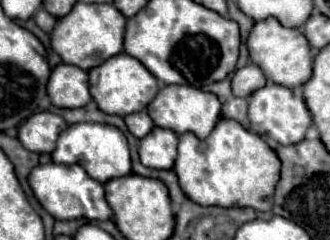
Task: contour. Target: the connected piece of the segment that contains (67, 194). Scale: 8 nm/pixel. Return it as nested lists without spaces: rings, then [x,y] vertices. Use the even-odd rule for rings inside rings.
[[[38,165],[32,169],[30,187],[36,195],[36,199],[42,203],[42,207],[54,217],[54,219],[88,219],[88,221],[106,221],[112,219],[112,209],[104,199],[104,187],[102,183],[94,181],[92,177],[86,177],[86,171],[80,165]]]

